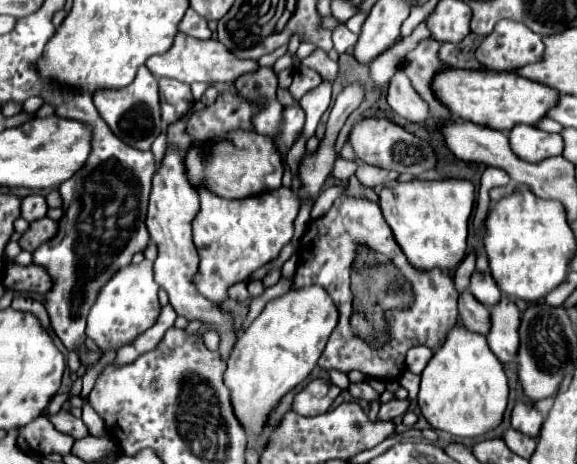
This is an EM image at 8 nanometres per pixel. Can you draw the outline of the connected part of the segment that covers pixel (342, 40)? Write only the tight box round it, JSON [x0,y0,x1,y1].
[333,23,357,55]

